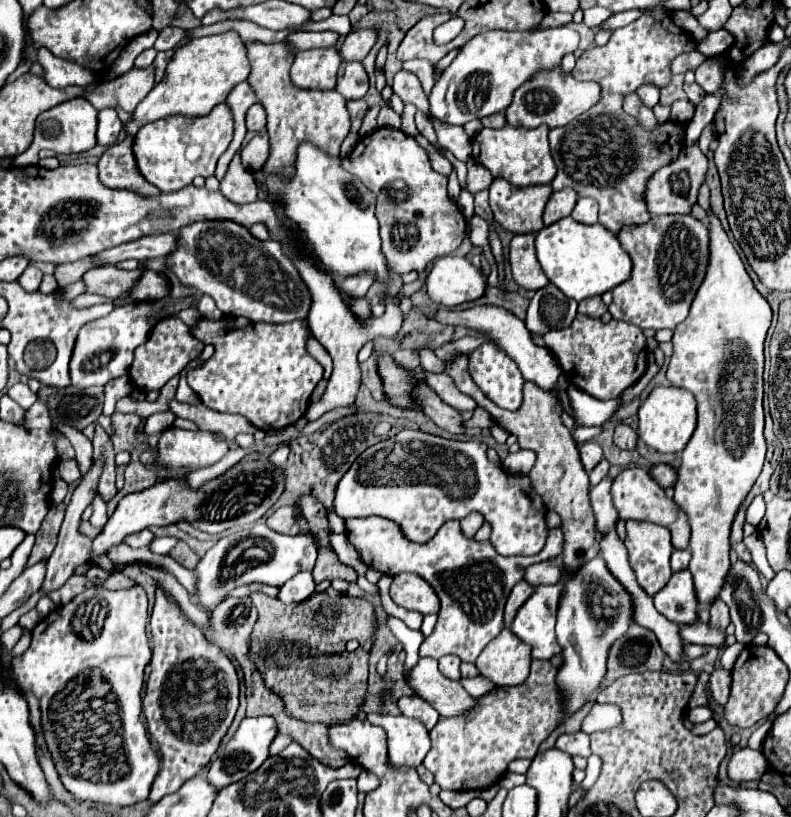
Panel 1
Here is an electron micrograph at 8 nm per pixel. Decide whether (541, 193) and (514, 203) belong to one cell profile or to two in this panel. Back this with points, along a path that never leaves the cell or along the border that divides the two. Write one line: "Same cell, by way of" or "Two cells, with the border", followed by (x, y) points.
Same cell, by way of (515, 199)

